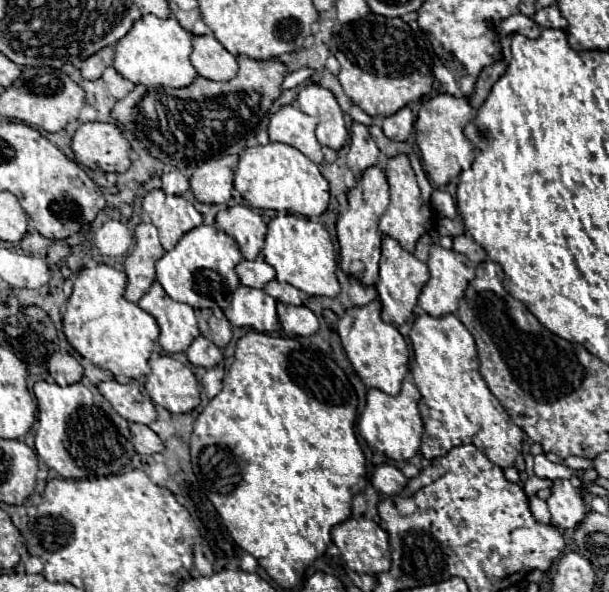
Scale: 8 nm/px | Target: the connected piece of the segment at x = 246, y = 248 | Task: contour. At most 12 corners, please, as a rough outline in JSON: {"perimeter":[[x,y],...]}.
{"perimeter":[[247,206],[219,210],[215,222],[245,260],[263,248],[267,226]]}

